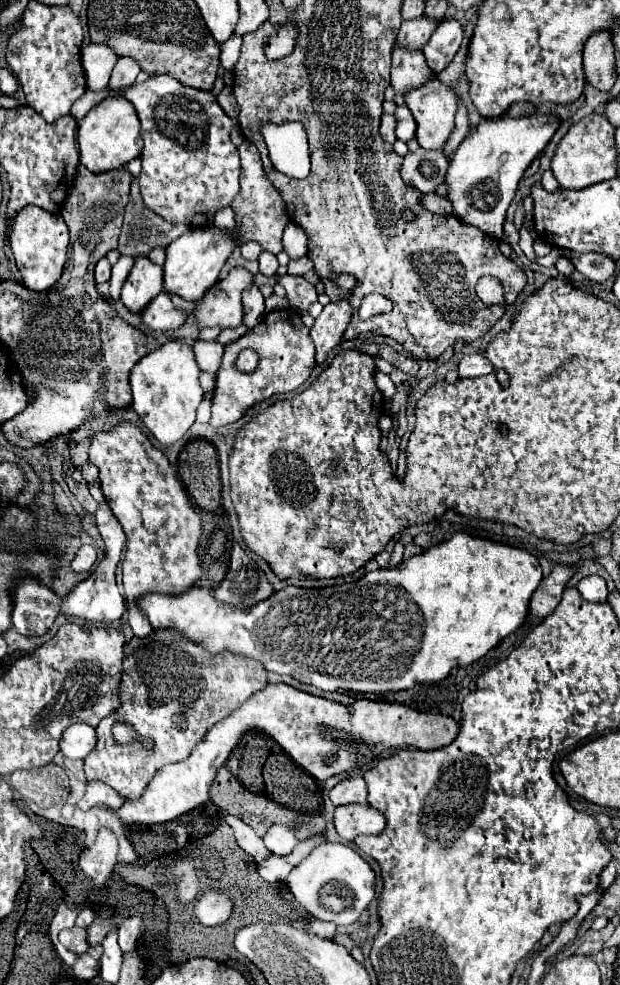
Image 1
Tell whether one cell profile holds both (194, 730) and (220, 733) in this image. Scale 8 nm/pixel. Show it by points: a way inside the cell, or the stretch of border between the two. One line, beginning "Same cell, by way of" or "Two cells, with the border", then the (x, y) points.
Two cells, with the border (144, 792), (147, 784), (149, 784), (161, 768), (187, 759), (191, 755), (193, 748), (217, 722), (238, 710), (253, 694), (263, 690), (268, 683)

